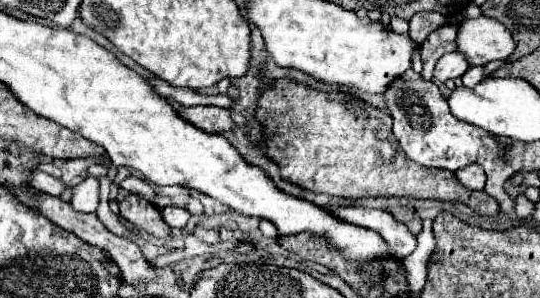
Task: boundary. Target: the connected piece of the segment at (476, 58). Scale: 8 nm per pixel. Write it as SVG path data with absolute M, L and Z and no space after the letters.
M480 16L476 20L464 20L460 26L458 26L458 48L456 52L464 54L466 60L472 64L472 66L484 66L492 60L506 60L512 50L514 50L514 40L512 40L512 34L496 20L492 18L486 18L486 16Z

